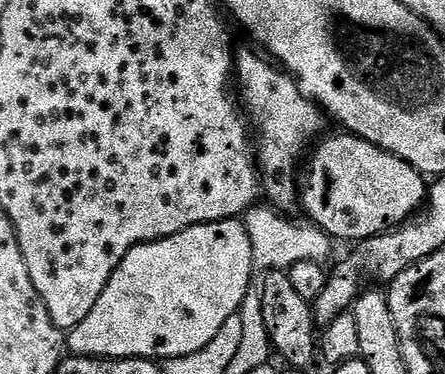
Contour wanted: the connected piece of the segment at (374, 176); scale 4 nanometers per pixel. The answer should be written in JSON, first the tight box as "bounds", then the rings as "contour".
{"bounds":[298,134,426,241],"contour":[[[339,134],[333,139],[321,138],[315,144],[298,179],[298,203],[301,208],[304,206],[304,211],[308,214],[305,216],[311,222],[332,236],[333,240],[359,241],[398,227],[409,215],[421,210],[426,199],[426,179],[418,169],[414,169],[394,153],[383,151],[378,145],[359,139],[357,135]]]}

